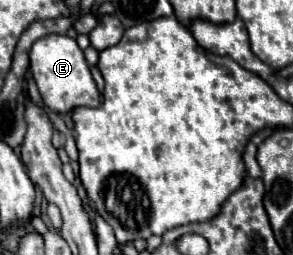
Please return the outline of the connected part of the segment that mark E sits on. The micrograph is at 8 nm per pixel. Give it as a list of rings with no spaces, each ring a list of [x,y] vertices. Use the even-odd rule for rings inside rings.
[[[52,34],[36,40],[36,44],[30,50],[30,70],[34,74],[40,96],[50,110],[58,114],[66,114],[78,106],[88,106],[88,108],[100,106],[100,94],[86,64],[84,52],[70,36]]]

